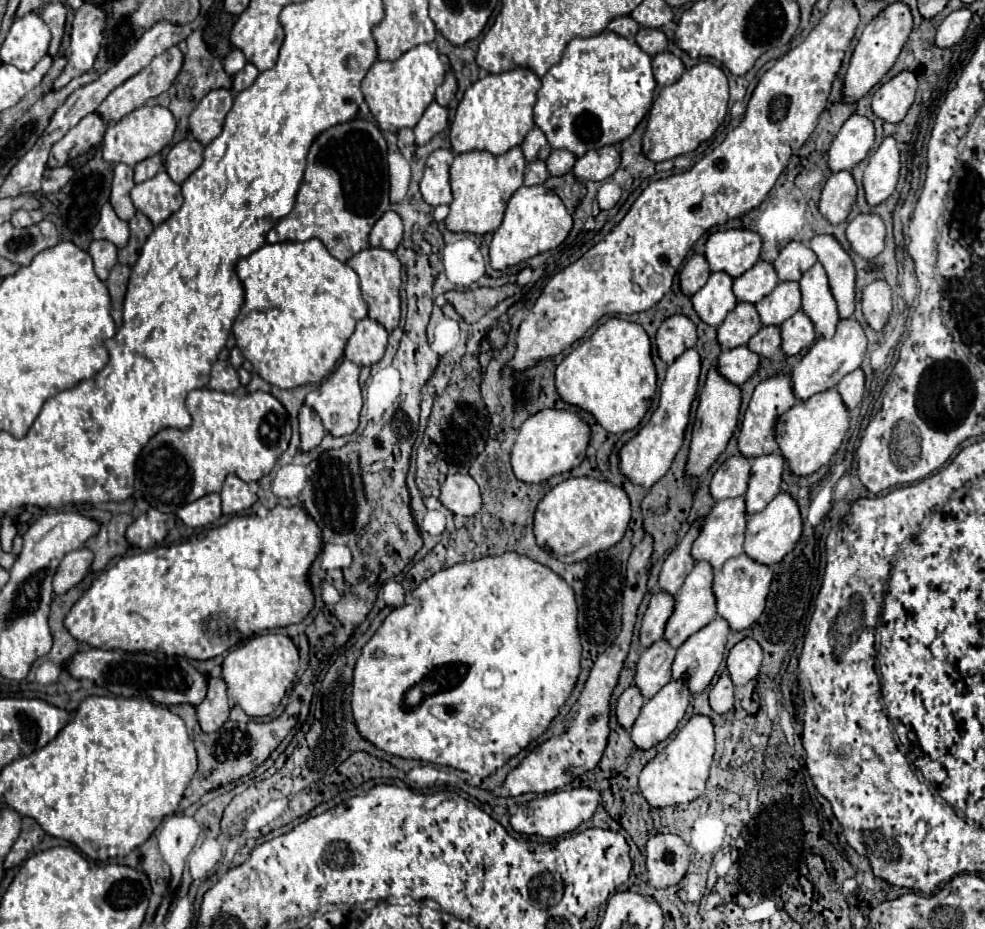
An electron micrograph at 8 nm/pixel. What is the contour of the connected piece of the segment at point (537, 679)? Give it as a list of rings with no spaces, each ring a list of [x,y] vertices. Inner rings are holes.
[[[506,552],[502,556],[486,556],[480,560],[456,564],[452,568],[444,568],[436,572],[434,576],[426,578],[414,592],[412,602],[400,608],[394,608],[378,628],[378,632],[370,638],[370,642],[362,648],[362,656],[358,658],[353,673],[352,682],[352,712],[356,720],[356,728],[362,734],[362,738],[370,740],[380,750],[400,756],[400,758],[414,758],[424,762],[434,762],[440,766],[450,766],[474,776],[488,776],[500,766],[504,766],[512,756],[516,756],[520,750],[524,750],[532,740],[536,740],[540,734],[546,732],[548,724],[554,720],[554,716],[560,712],[564,702],[570,698],[572,688],[578,682],[580,674],[580,658],[582,658],[582,646],[580,646],[580,634],[578,634],[578,608],[574,590],[566,584],[564,578],[560,578],[556,572],[552,572],[548,566],[516,554]],[[422,682],[434,682],[436,692],[420,696],[422,700],[414,706],[406,702],[406,694],[422,684]]]

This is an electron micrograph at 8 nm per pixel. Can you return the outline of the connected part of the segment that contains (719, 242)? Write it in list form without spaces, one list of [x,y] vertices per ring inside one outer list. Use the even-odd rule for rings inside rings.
[[[718,230],[706,240],[706,260],[712,272],[728,272],[738,278],[760,260],[762,238],[752,230]]]

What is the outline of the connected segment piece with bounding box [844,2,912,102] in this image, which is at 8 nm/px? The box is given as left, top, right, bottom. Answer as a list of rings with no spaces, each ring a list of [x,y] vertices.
[[[894,2],[894,4],[886,6],[864,28],[864,32],[862,32],[862,36],[854,48],[846,78],[844,78],[844,100],[846,102],[854,102],[854,100],[862,98],[874,84],[878,84],[882,80],[882,76],[896,62],[902,46],[906,44],[906,40],[910,36],[910,30],[912,30],[912,12],[910,12],[908,4],[902,4],[902,2]]]

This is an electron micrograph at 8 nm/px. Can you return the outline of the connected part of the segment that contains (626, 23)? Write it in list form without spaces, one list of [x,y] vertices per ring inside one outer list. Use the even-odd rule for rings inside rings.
[[[630,16],[614,18],[614,20],[608,24],[608,30],[610,30],[610,32],[616,32],[616,34],[628,38],[628,40],[634,40],[638,28],[640,28],[640,24],[638,24],[634,18],[630,18]]]

